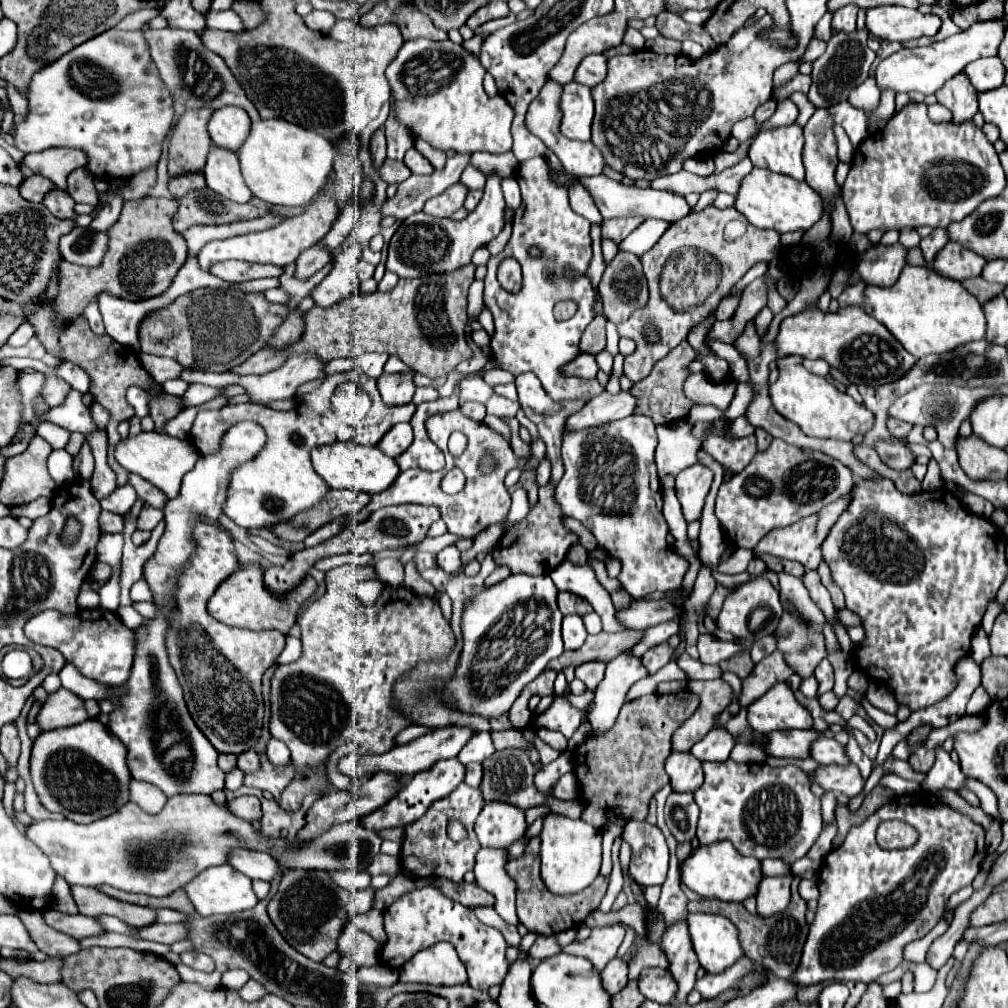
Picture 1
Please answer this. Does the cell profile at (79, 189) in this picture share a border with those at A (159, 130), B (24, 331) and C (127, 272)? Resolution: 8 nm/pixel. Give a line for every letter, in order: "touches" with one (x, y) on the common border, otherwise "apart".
A: touches (89, 172)
B: apart
C: apart

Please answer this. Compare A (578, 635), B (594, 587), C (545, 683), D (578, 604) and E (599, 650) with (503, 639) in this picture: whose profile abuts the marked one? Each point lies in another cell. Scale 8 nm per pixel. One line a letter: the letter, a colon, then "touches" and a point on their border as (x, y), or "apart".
A: touches (561, 633)
B: touches (553, 582)
C: touches (532, 680)
D: touches (558, 606)
E: touches (554, 658)

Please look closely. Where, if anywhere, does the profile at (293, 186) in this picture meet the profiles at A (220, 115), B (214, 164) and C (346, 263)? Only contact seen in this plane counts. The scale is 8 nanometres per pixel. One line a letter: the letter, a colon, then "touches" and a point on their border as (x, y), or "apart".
A: touches (246, 137)
B: touches (242, 176)
C: apart

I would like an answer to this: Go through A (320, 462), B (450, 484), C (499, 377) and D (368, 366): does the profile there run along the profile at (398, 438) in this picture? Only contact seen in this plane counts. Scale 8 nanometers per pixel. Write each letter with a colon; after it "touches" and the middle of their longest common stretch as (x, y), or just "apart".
A: touches (384, 453)
B: apart
C: apart
D: apart

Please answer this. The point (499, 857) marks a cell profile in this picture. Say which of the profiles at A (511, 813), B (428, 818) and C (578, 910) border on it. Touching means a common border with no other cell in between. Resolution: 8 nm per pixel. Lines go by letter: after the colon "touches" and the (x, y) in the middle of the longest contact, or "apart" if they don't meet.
A: touches (494, 848)
B: touches (475, 858)
C: touches (515, 890)

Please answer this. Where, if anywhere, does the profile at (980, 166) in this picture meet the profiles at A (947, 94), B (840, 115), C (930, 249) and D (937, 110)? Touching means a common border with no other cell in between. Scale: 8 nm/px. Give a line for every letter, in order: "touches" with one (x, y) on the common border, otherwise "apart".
A: touches (961, 121)
B: touches (862, 140)
C: touches (940, 228)
D: touches (935, 121)

